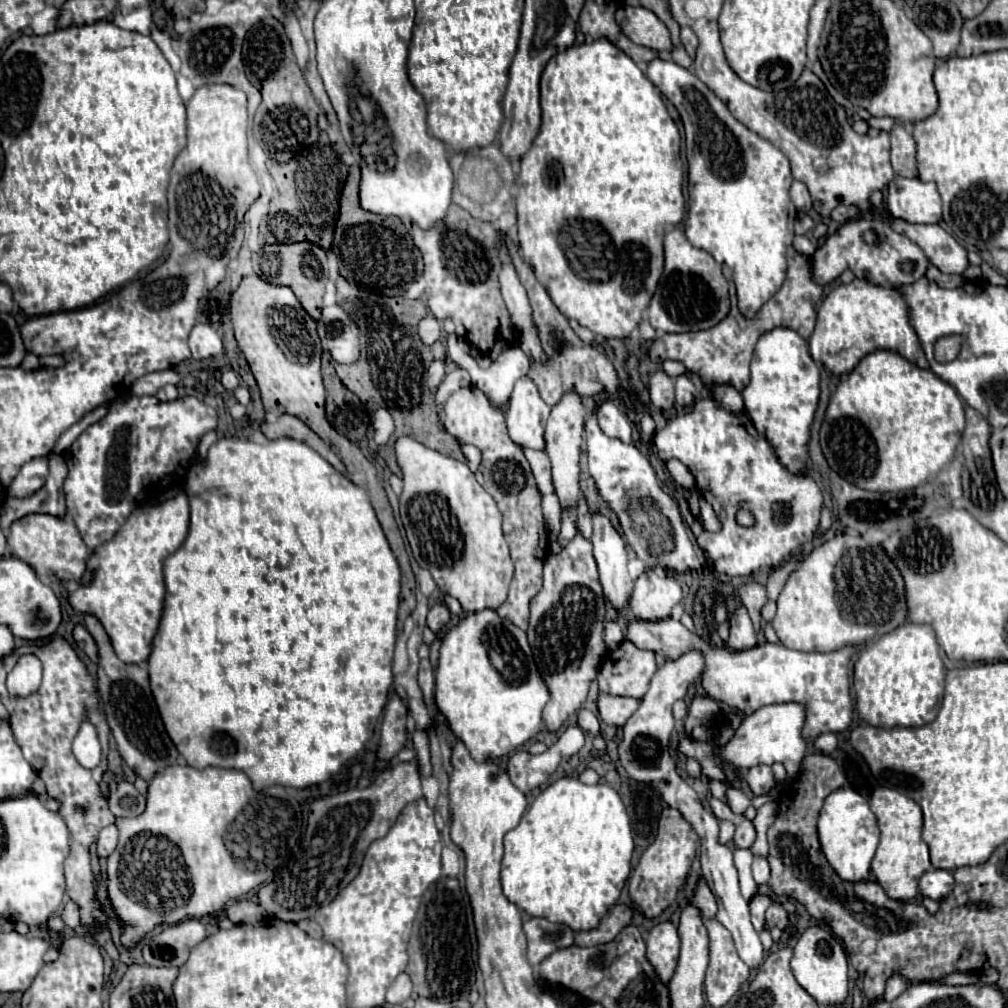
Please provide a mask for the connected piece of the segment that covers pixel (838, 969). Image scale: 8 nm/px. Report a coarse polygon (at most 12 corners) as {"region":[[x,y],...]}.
{"region":[[808,928],[790,962],[818,1004],[848,996],[848,958],[830,930]]}

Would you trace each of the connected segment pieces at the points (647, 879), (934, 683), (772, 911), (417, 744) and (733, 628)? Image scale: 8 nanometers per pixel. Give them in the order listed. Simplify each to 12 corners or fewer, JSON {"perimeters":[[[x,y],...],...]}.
{"perimeters":[[[664,808],[628,880],[644,918],[674,904],[698,836]],[[904,624],[854,664],[858,716],[924,726],[944,694],[928,624]],[[772,904],[766,912],[768,926],[790,928],[786,910]],[[426,730],[414,732],[414,748],[420,774],[428,776],[430,736]],[[746,606],[730,616],[726,644],[734,650],[756,646],[756,632]]]}

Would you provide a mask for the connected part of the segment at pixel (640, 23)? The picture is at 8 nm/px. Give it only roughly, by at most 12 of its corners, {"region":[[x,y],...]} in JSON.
{"region":[[620,8],[624,34],[670,54],[666,24],[646,8]]}

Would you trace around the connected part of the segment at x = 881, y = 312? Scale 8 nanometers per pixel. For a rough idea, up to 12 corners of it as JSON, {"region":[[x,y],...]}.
{"region":[[854,278],[820,304],[822,364],[892,350],[928,368],[896,288]]}

